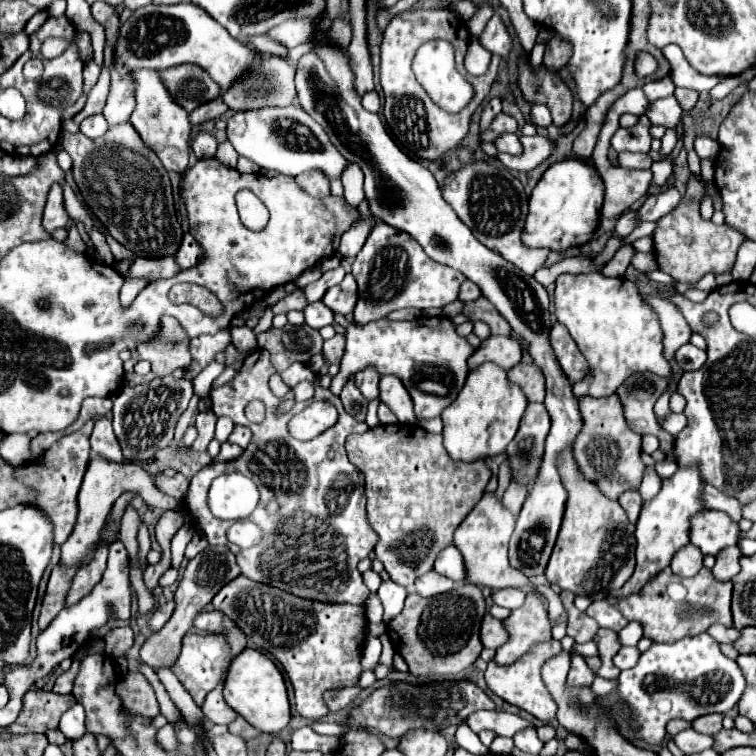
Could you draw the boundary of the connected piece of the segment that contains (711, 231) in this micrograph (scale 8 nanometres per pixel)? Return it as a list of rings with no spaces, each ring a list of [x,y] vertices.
[[[691,176],[691,182],[687,186],[687,196],[683,198],[683,202],[677,206],[677,210],[669,212],[665,218],[657,220],[657,230],[653,234],[653,242],[655,242],[655,256],[657,256],[657,264],[661,268],[661,272],[667,272],[669,276],[673,276],[677,282],[697,282],[701,280],[705,274],[725,274],[731,272],[735,260],[737,260],[737,252],[739,246],[743,244],[743,236],[739,234],[739,230],[735,230],[729,224],[717,226],[713,222],[707,222],[699,216],[699,204],[697,200],[701,198],[701,184]]]

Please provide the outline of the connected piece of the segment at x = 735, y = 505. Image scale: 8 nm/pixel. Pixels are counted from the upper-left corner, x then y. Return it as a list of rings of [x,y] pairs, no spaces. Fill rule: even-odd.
[[[705,486],[705,492],[703,492],[703,502],[705,502],[705,508],[709,510],[721,510],[721,512],[727,512],[735,522],[741,520],[741,502],[737,502],[737,498],[731,498],[727,494],[723,494],[721,490],[713,488],[713,486]]]

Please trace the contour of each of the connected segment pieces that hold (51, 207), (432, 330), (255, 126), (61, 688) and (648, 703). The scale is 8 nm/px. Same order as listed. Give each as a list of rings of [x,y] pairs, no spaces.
[[[53,186],[47,196],[43,226],[47,232],[53,232],[57,228],[63,228],[67,222],[69,222],[69,216],[63,208],[63,190],[61,190],[61,186]]]
[[[334,313],[334,322],[345,328],[345,354],[341,370],[333,378],[331,392],[339,394],[349,376],[373,366],[379,374],[397,374],[413,398],[417,418],[439,416],[461,392],[467,378],[467,358],[473,354],[473,346],[465,336],[457,334],[457,326],[445,316],[421,316],[409,322],[375,320],[365,326],[347,322],[341,314]]]
[[[297,104],[287,108],[265,106],[257,110],[235,112],[227,124],[227,140],[241,156],[253,160],[265,170],[275,170],[283,176],[299,176],[303,172],[317,170],[329,180],[337,180],[349,164],[345,162],[345,156],[341,156],[341,152],[333,146],[323,126],[319,126],[319,122],[315,122],[303,108],[297,108]]]
[[[73,660],[73,666],[69,668],[69,672],[63,672],[63,674],[55,680],[53,692],[57,692],[57,694],[71,694],[73,678],[75,678],[75,674],[77,674],[77,668],[79,668],[79,662],[77,662],[77,660]]]
[[[707,632],[673,644],[651,644],[633,668],[619,674],[617,682],[617,702],[623,708],[623,716],[633,724],[635,740],[649,748],[663,746],[665,724],[673,718],[695,720],[703,714],[729,712],[747,684],[737,662],[723,656],[719,644]]]

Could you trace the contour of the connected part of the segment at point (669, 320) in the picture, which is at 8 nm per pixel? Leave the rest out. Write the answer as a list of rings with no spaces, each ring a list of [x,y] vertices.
[[[641,296],[641,298],[653,306],[653,310],[657,312],[657,316],[661,320],[661,326],[665,328],[665,358],[671,360],[675,356],[677,348],[689,342],[692,330],[689,328],[689,324],[685,322],[685,318],[681,316],[681,312],[670,301],[657,296]]]

